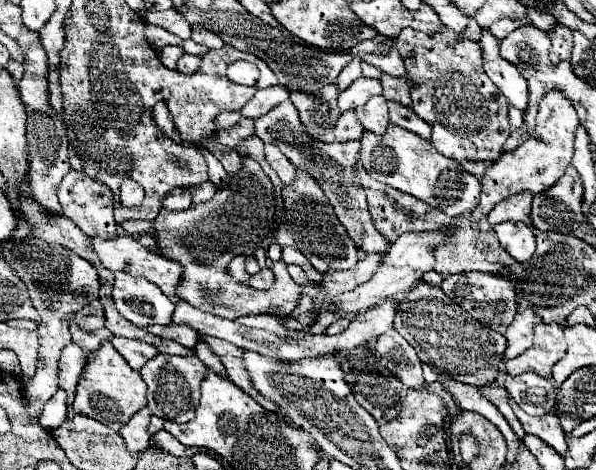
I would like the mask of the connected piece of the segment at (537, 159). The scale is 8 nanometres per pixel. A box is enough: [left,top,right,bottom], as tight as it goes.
[471,89,577,221]

